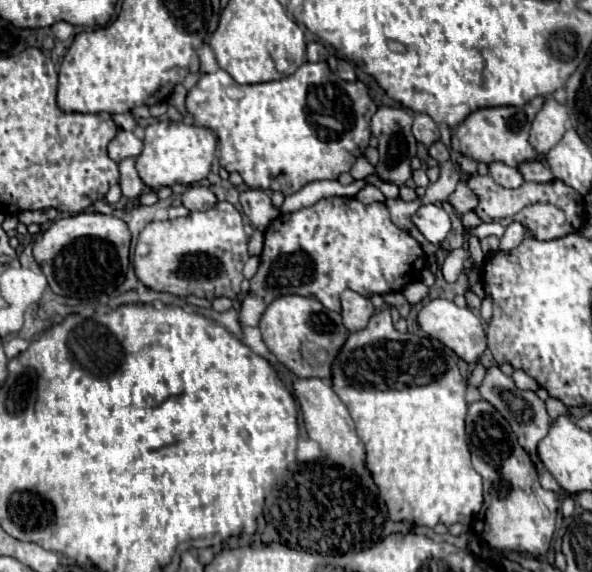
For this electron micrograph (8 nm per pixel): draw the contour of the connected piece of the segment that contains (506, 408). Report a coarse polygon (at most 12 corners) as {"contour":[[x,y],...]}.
{"contour":[[490,366],[478,392],[528,454],[550,430],[544,402]]}

